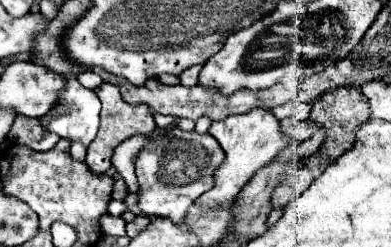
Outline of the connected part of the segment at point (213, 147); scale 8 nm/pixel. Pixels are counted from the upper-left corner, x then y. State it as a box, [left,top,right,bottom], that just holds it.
[136,128,224,222]

